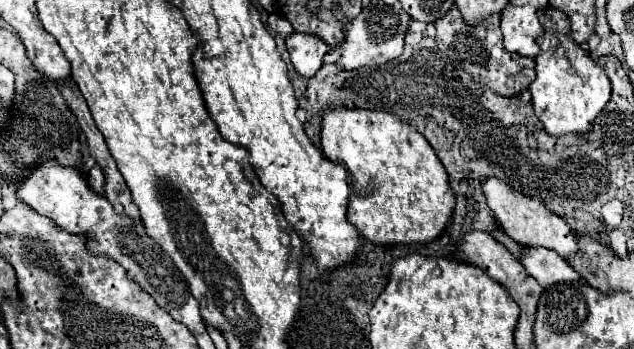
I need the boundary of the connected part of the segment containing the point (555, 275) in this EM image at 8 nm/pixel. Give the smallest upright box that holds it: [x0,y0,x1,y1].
[522,248,582,286]

